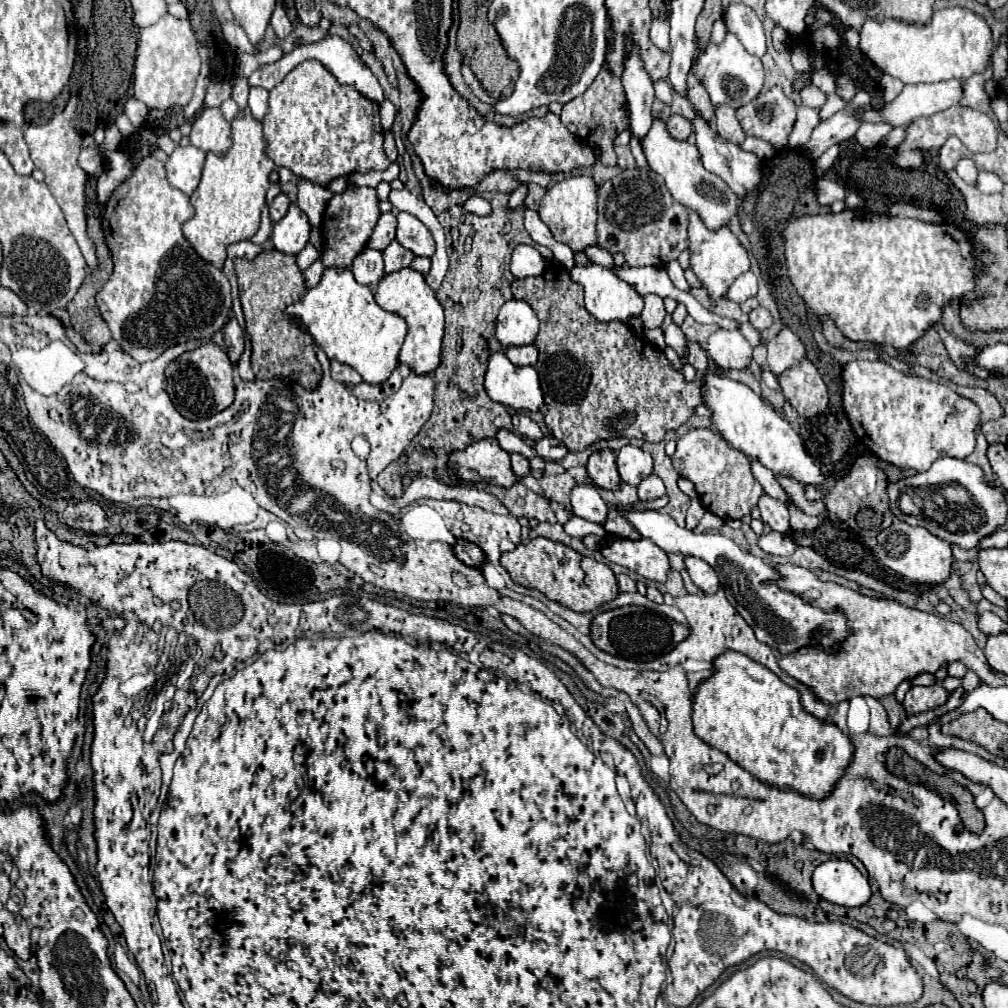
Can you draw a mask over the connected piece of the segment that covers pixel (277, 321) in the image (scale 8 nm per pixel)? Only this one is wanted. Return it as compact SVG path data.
M268 249L252 261L236 259L234 265L238 275L242 311L246 317L246 333L252 341L252 371L256 373L256 377L290 377L306 389L316 387L322 375L322 367L314 353L314 341L300 327L300 323L286 313L286 307L294 301L300 301L306 293L304 277L296 267L296 259L276 249Z

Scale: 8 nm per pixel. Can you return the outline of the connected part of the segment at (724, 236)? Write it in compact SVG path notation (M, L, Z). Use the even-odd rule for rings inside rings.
M696 213L688 215L688 223L690 223L688 237L690 237L690 251L692 251L690 267L696 273L696 277L700 279L700 283L704 285L704 289L710 293L710 297L720 299L726 295L734 279L750 269L748 253L728 227L722 227L720 231L708 231Z

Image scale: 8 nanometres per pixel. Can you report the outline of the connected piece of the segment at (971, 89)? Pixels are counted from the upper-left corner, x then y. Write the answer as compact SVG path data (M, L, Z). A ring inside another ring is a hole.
M990 65L986 67L984 73L978 73L978 75L972 75L964 81L964 99L960 101L960 105L966 105L966 107L972 107L972 109L984 109L986 111L986 105L990 103L990 97L988 93L984 91L984 85L986 81L992 79L992 69Z

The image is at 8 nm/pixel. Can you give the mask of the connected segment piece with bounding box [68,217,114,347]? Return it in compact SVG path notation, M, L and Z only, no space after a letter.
M88 217L88 237L90 237L90 239L96 243L96 247L98 247L98 263L100 263L100 265L98 265L96 271L92 271L92 273L86 275L86 279L84 279L80 291L78 291L78 293L74 295L74 299L68 303L68 313L70 313L70 323L72 323L72 327L74 327L88 343L92 343L92 345L96 345L96 347L104 347L104 345L110 341L110 329L108 329L106 321L102 319L102 315L100 315L100 311L98 311L98 307L96 307L96 293L104 287L104 283L106 283L108 277L112 275L114 263L112 263L112 257L110 257L110 251L108 251L106 243L104 243L104 233L102 233L102 225L100 225L100 219L98 219L98 217Z

